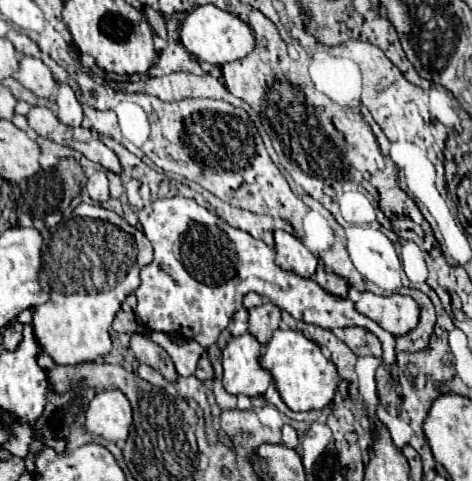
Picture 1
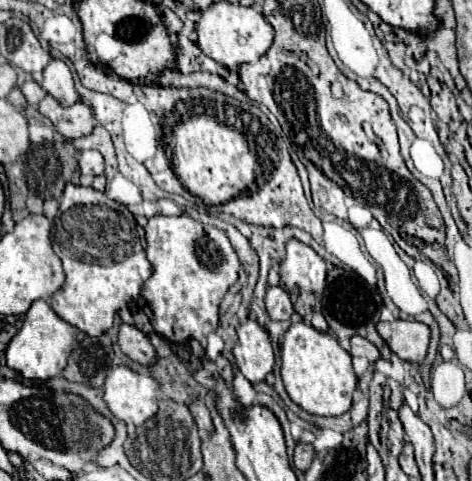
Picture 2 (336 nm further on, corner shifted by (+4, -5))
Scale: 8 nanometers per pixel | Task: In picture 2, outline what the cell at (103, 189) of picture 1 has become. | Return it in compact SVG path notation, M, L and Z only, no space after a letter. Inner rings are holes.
M83 150L79 154L79 166L83 176L99 176L105 172L103 156L97 150Z

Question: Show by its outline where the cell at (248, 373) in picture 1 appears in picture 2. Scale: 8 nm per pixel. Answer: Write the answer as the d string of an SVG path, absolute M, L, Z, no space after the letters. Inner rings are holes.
M251 318L237 328L237 342L233 346L233 354L237 368L251 384L263 382L275 364L269 332Z

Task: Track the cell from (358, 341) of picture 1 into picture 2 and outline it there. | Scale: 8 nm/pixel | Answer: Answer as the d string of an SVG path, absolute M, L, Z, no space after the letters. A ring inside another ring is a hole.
M353 336L351 338L351 350L349 352L351 352L351 356L363 356L363 358L367 358L371 364L381 358L377 346L371 344L369 340L365 340L363 336Z

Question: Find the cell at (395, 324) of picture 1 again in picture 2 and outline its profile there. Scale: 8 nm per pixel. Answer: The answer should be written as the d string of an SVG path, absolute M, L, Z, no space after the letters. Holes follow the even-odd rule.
M393 320L377 324L377 332L387 342L391 352L411 364L421 364L429 346L429 328L421 322Z

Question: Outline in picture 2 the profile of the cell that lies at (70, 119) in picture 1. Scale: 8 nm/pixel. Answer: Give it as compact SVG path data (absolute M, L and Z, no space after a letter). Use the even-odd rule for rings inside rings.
M51 60L51 62L45 66L41 86L43 86L51 96L55 96L61 104L65 104L65 106L75 104L75 102L79 100L79 94L77 94L75 84L73 84L71 70L69 70L69 66L67 66L63 60Z

